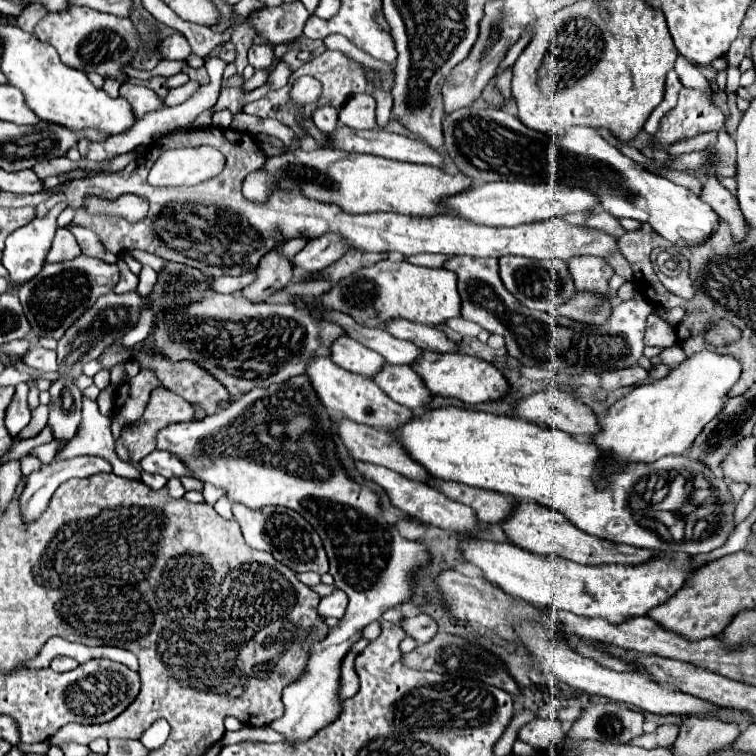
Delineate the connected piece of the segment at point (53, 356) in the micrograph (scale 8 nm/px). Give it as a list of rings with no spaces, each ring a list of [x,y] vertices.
[[[33,347],[25,357],[23,357],[25,365],[35,367],[39,371],[57,371],[57,353],[43,349],[43,347]]]

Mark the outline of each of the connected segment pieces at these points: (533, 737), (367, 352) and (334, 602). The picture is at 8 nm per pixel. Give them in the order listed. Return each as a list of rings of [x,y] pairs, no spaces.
[[[547,717],[547,719],[533,719],[527,725],[523,725],[519,729],[519,737],[533,745],[535,749],[561,749],[563,747],[563,739],[565,739],[565,731],[561,727],[561,721],[555,717]]]
[[[339,337],[331,349],[331,361],[349,373],[373,379],[383,369],[383,357],[351,337]]]
[[[335,589],[331,595],[323,597],[317,607],[321,617],[335,617],[335,619],[341,619],[345,615],[345,609],[347,609],[347,595],[341,589]]]

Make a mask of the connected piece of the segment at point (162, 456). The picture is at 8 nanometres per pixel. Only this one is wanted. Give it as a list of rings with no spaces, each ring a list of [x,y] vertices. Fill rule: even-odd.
[[[153,451],[143,459],[143,471],[163,475],[165,479],[171,477],[191,477],[193,473],[187,469],[183,461],[179,461],[177,455],[169,451]]]

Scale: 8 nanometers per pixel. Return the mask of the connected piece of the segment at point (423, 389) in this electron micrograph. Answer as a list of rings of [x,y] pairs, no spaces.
[[[385,365],[375,383],[399,405],[411,409],[425,409],[431,403],[431,393],[423,379],[407,365]]]

